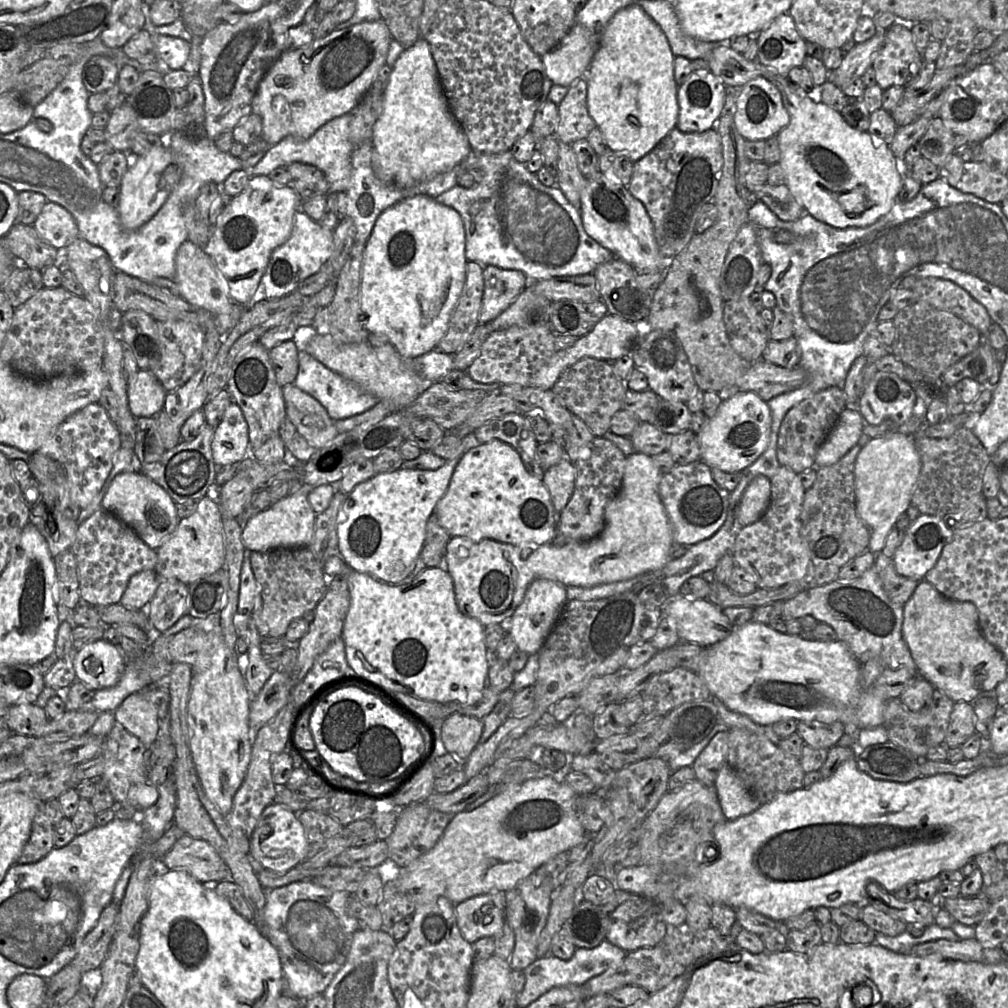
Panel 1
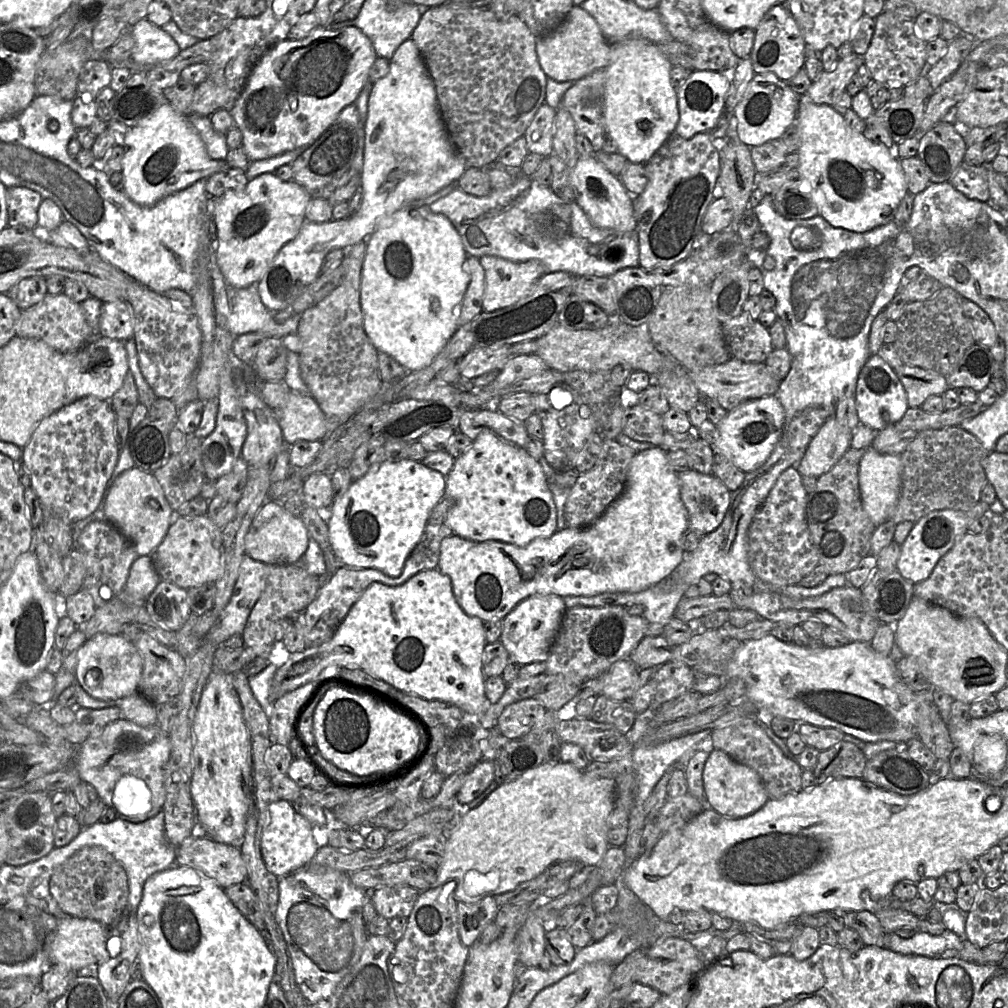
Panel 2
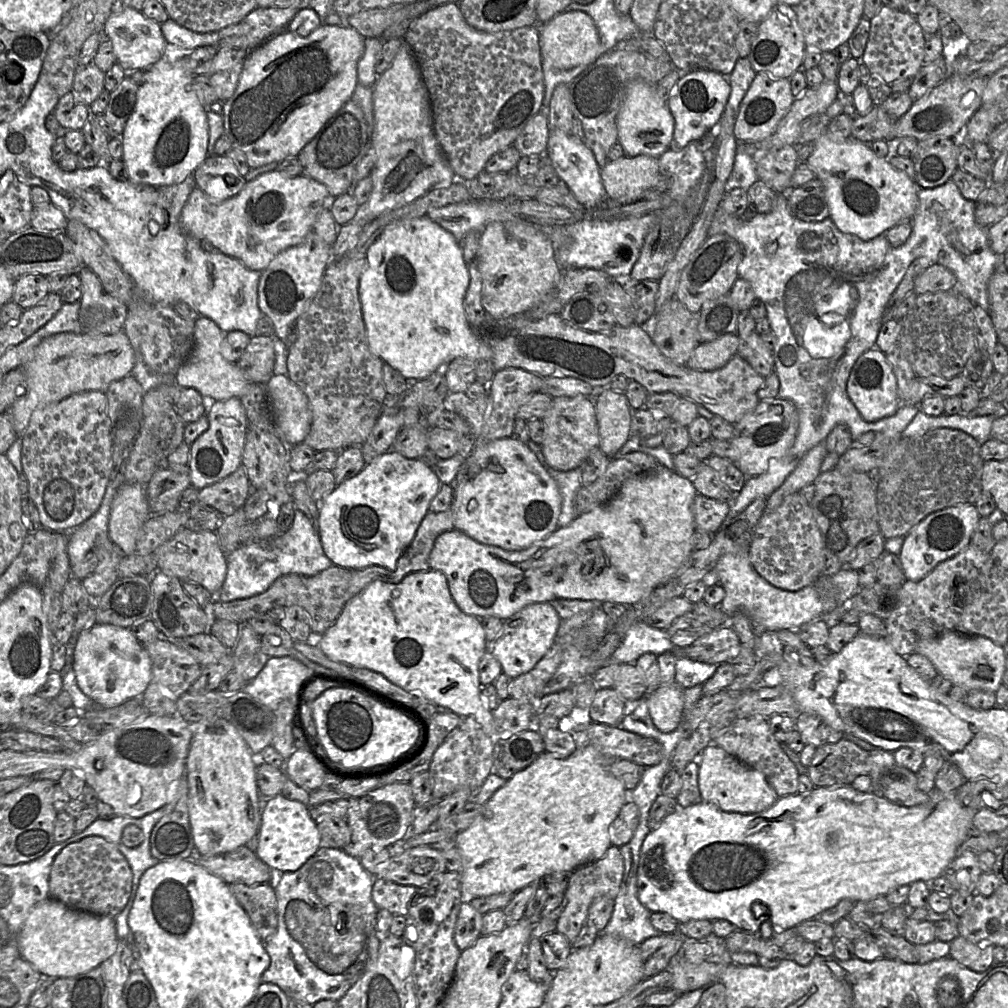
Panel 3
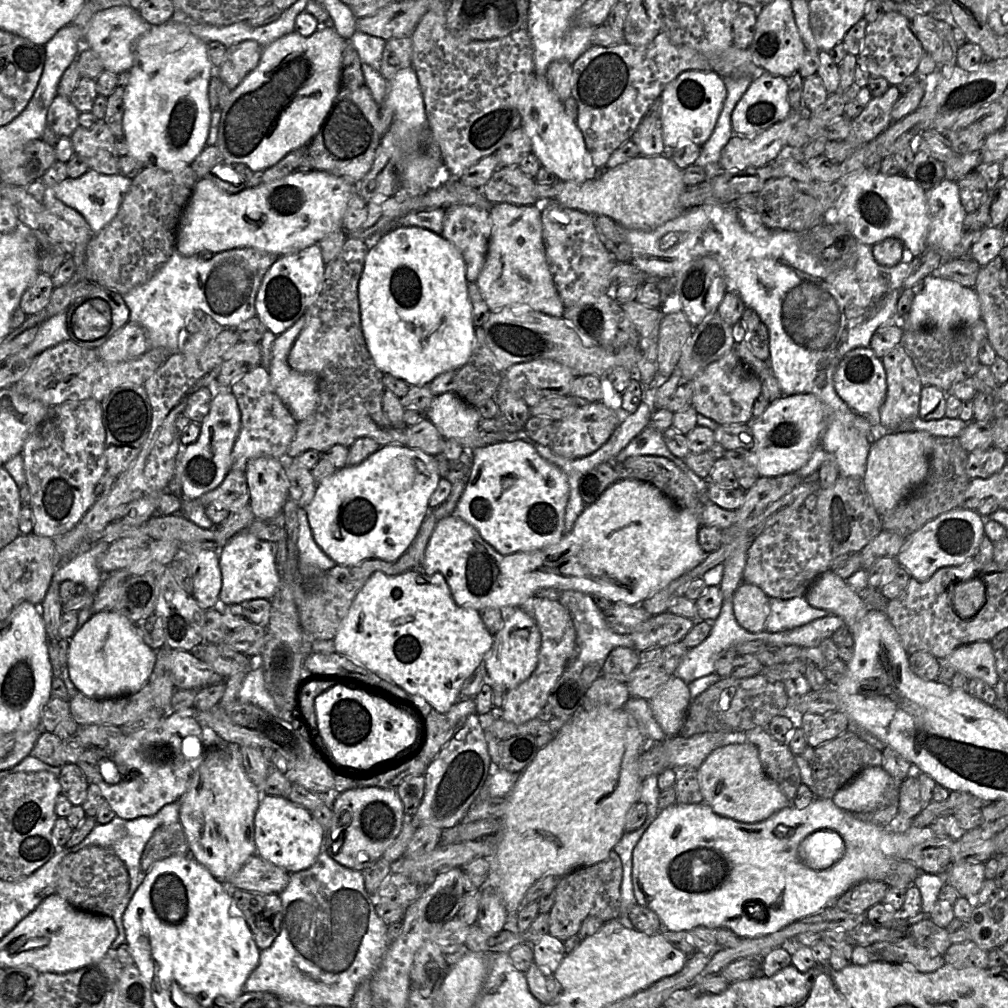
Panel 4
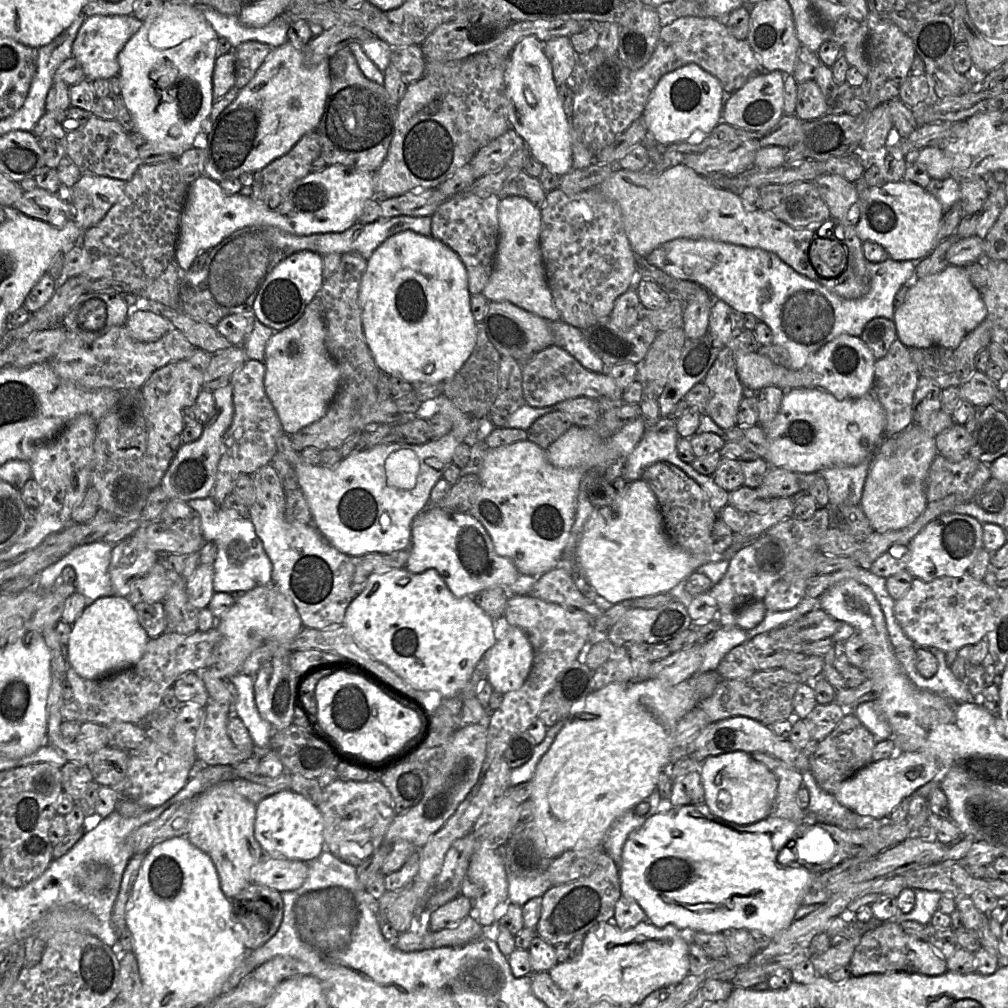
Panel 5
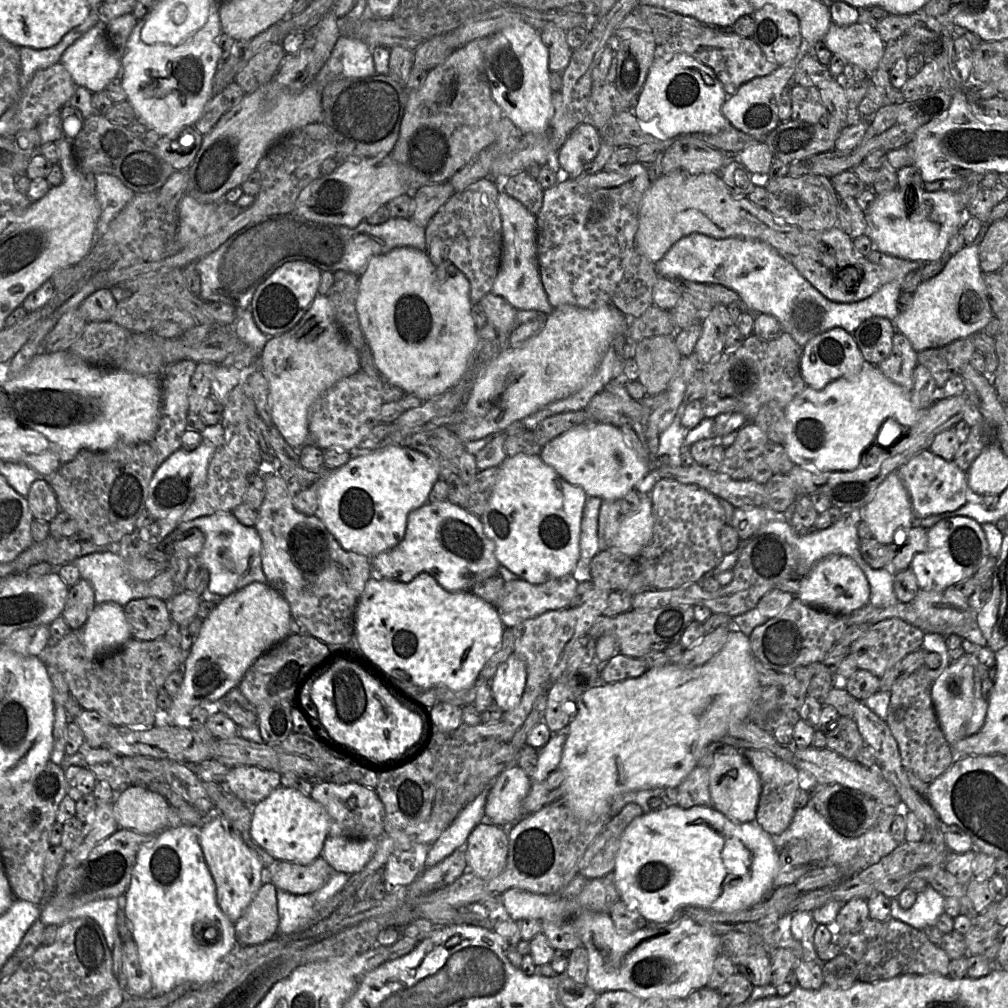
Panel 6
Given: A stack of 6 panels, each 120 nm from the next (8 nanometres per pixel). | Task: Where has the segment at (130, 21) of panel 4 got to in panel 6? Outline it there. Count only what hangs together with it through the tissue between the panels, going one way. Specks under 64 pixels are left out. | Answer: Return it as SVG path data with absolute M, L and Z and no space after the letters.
M102 23L96 24L69 46L63 53L60 63L70 73L76 86L83 86L92 93L104 90L121 74L121 55L109 43L106 27Z

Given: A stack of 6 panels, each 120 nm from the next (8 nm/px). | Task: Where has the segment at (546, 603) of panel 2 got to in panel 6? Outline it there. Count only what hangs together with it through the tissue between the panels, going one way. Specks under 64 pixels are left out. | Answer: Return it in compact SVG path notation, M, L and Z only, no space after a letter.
M513 652L500 664L490 681L493 701L503 712L515 709L521 701L526 685L525 663Z

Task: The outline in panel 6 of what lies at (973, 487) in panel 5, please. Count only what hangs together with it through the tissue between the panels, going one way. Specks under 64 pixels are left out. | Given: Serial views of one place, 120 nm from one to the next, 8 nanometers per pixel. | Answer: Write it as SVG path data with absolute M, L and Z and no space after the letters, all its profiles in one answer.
M929 449L913 455L898 468L897 473L908 491L916 521L929 515L954 511L968 501L983 496L970 491L966 471L953 461L935 455Z

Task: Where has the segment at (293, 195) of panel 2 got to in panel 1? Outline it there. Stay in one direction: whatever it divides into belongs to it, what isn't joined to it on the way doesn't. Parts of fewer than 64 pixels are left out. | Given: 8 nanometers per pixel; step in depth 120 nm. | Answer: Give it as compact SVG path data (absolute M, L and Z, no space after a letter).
M267 175L250 176L246 187L231 198L204 250L223 275L229 297L237 304L250 303L271 254L289 239L295 213L302 203L293 188L277 185Z

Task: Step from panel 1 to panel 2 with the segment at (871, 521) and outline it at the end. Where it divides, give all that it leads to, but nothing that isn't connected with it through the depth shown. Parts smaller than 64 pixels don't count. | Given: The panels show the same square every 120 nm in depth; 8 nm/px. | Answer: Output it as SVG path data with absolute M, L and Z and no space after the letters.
M872 447L865 449L859 465L859 489L864 510L877 527L890 520L901 490L901 455L880 454Z

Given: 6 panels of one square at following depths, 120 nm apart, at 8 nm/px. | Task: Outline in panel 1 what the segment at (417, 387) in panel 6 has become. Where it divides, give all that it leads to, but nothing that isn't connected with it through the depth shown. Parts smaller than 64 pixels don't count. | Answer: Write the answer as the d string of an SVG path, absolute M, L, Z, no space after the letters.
M416 195L404 199L383 211L377 218L373 231L364 250L360 285L360 307L364 328L376 336L386 337L397 352L405 359L412 360L437 348L449 327L453 310L461 296L465 281L467 258L465 255L466 234L460 214L453 208L438 203L433 197Z

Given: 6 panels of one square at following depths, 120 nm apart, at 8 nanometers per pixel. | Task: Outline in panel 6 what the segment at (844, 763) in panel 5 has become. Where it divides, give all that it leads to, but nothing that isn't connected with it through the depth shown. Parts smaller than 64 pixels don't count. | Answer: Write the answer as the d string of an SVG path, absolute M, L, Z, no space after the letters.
M840 716L834 730L826 734L826 748L855 761L865 742L853 718Z

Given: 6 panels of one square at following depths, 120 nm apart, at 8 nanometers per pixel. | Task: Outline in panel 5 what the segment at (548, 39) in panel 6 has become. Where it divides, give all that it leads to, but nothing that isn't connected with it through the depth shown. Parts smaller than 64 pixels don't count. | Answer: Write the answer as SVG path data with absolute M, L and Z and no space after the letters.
M566 36L550 39L544 44L544 53L552 66L556 86L567 83L577 61L577 53Z

